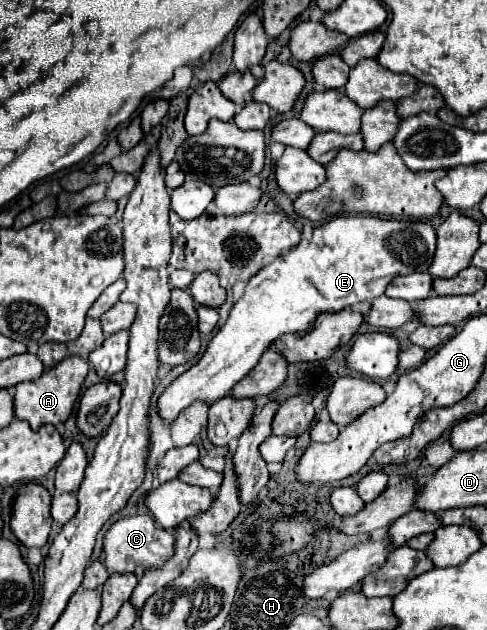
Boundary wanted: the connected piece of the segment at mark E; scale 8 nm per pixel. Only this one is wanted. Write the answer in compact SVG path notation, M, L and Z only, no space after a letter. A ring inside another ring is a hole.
M336 216L330 222L316 226L312 232L312 238L300 240L300 244L296 246L296 252L288 252L276 258L270 266L262 268L256 276L252 276L252 280L244 288L244 294L232 306L226 324L210 340L202 360L182 376L178 376L160 396L158 406L160 406L162 418L176 420L176 416L196 400L212 404L228 396L232 386L250 374L250 370L258 364L262 352L280 334L306 332L316 322L316 316L322 312L338 312L356 302L366 302L366 300L372 302L374 298L384 294L388 282L394 276L428 272L434 252L436 252L436 234L428 222L410 222L410 220L398 222L398 220L384 220L376 216ZM390 244L400 244L400 256L390 250Z

